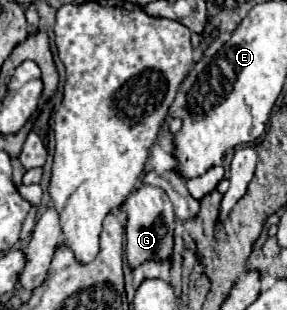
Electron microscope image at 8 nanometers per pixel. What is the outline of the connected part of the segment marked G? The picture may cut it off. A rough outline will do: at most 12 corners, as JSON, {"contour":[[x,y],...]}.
{"contour":[[140,185],[122,205],[126,261],[168,261],[174,209],[166,191]]}

